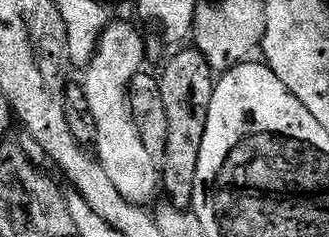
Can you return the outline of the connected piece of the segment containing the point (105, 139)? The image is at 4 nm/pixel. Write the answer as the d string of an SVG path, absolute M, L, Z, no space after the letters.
M113 21L102 33L97 51L83 75L87 101L95 116L97 160L107 169L107 177L111 177L115 189L119 189L127 201L138 205L148 204L148 199L159 191L158 160L147 153L129 104L129 83L145 66L145 43L140 33L129 23Z

